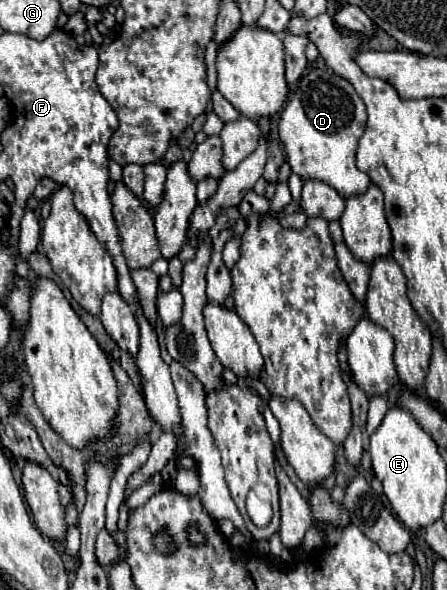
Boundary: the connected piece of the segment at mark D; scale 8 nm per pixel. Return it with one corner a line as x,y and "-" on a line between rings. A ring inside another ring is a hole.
318,59
310,67
310,73
306,73
294,85
292,95
278,119
278,137
284,145
284,153
286,153
288,161
292,165
292,173
296,173
300,179
328,183
346,199
346,197
352,197
354,193
364,193
370,187
370,177
366,173
358,171
358,167
354,163
358,139
362,137
364,127
366,127
366,107
364,107
364,101
360,99
360,95
354,91
354,87
344,77
340,77
332,69
324,67
322,61

